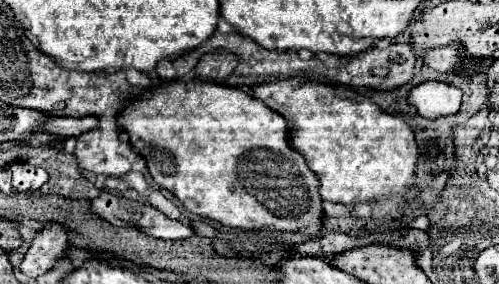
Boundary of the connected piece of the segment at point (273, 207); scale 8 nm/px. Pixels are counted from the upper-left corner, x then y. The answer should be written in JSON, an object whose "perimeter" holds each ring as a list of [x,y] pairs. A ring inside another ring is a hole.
{"perimeter":[[[165,80],[151,98],[139,98],[125,106],[121,112],[121,128],[129,134],[133,148],[147,160],[153,180],[173,192],[189,212],[227,228],[299,232],[307,236],[321,232],[323,198],[319,194],[317,176],[291,146],[287,120],[243,90],[207,80]]]}

